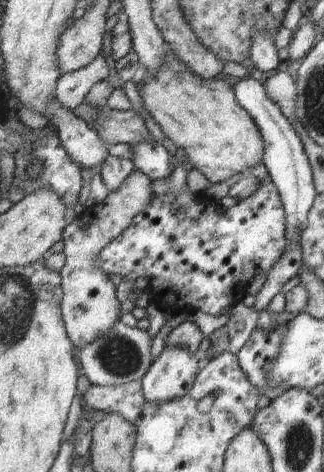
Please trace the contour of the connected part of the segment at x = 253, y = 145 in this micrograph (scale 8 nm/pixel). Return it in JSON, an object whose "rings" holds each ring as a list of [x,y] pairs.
{"rings":[[[171,52],[164,58],[163,64],[156,71],[145,71],[143,80],[137,84],[137,89],[141,100],[143,100],[144,108],[148,111],[150,116],[154,118],[154,121],[159,124],[166,138],[171,139],[176,148],[179,149],[180,156],[183,157],[187,168],[196,168],[199,172],[204,173],[205,178],[210,182],[223,182],[223,180],[227,180],[227,178],[231,178],[231,176],[239,174],[239,172],[246,174],[249,168],[261,164],[261,157],[263,156],[265,145],[261,133],[259,132],[259,127],[253,122],[249,113],[237,102],[233,88],[225,81],[197,76],[197,74],[190,71],[189,68],[177,58],[175,53]]]}

